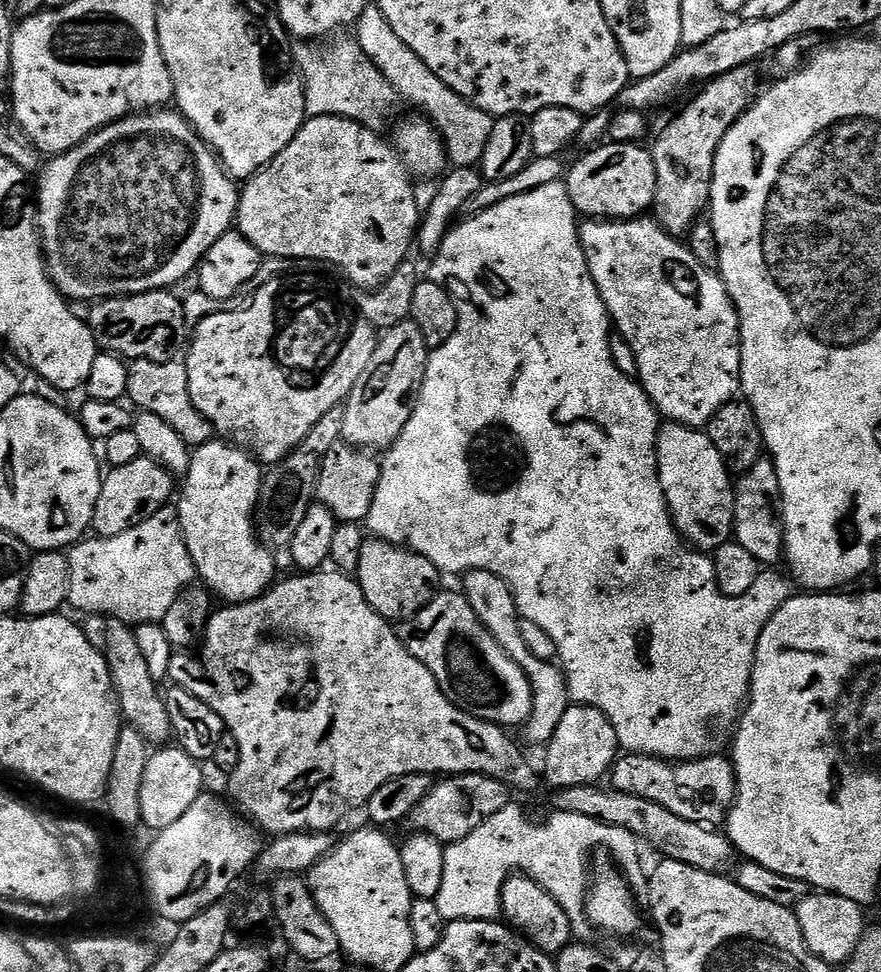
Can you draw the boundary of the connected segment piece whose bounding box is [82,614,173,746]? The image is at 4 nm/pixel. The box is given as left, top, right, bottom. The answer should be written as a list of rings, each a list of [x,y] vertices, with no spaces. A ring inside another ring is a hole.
[[[93,614],[83,617],[82,627],[90,646],[94,646],[94,650],[98,650],[104,656],[112,684],[116,687],[120,715],[126,724],[136,730],[149,745],[167,745],[173,739],[170,714],[166,714],[161,685],[146,666],[146,658],[138,647],[135,631],[118,618]]]

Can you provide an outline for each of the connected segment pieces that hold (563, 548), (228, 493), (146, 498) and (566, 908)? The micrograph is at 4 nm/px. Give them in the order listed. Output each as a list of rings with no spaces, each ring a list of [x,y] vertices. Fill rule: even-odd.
[[[561,182],[550,186],[538,186],[538,190],[530,190],[526,194],[506,198],[506,202],[498,202],[498,206],[490,206],[490,210],[483,217],[483,220],[485,228],[453,227],[447,238],[442,242],[442,246],[438,249],[436,255],[431,257],[432,272],[430,272],[430,278],[434,283],[443,284],[447,287],[450,298],[455,302],[458,310],[458,326],[454,330],[450,342],[446,342],[440,348],[431,349],[428,365],[424,371],[424,380],[420,384],[420,391],[416,393],[412,406],[410,422],[406,422],[400,437],[392,443],[391,448],[383,453],[380,460],[378,490],[374,490],[374,502],[370,506],[370,514],[366,521],[367,531],[377,540],[385,540],[391,544],[406,547],[411,552],[417,552],[422,558],[434,562],[434,566],[441,574],[448,575],[449,572],[450,575],[459,577],[463,573],[473,572],[474,570],[486,570],[490,574],[498,574],[498,578],[502,578],[502,582],[506,582],[512,587],[514,602],[521,617],[542,626],[542,630],[546,630],[546,634],[550,634],[550,638],[554,638],[559,663],[564,669],[564,677],[568,679],[568,694],[571,703],[589,704],[598,710],[602,710],[602,714],[606,714],[606,718],[610,718],[610,722],[618,734],[620,747],[625,753],[637,752],[643,756],[657,756],[659,760],[675,761],[701,760],[704,756],[713,755],[715,748],[712,747],[716,744],[716,736],[712,731],[715,728],[724,728],[728,723],[731,725],[741,715],[742,705],[745,703],[752,687],[752,667],[756,661],[756,643],[762,634],[762,630],[766,630],[770,618],[786,601],[792,599],[794,595],[793,585],[787,575],[784,575],[785,577],[775,576],[772,573],[775,571],[764,570],[761,571],[758,582],[754,582],[754,586],[750,586],[748,595],[722,596],[718,590],[718,582],[714,578],[714,562],[711,555],[701,552],[699,548],[693,548],[677,532],[676,527],[672,525],[672,515],[660,485],[658,462],[656,461],[656,436],[660,433],[662,427],[662,417],[656,411],[656,407],[653,406],[652,400],[646,395],[641,384],[633,377],[622,374],[622,370],[618,370],[618,366],[614,366],[612,355],[610,354],[610,317],[608,308],[598,294],[598,286],[594,286],[594,278],[588,274],[588,263],[580,245],[578,213],[574,202],[570,202],[567,183]]]
[[[214,438],[193,451],[188,475],[182,480],[184,489],[181,492],[179,489],[178,492],[180,528],[184,532],[184,541],[190,550],[190,558],[196,564],[199,579],[228,604],[247,604],[250,600],[258,599],[277,579],[276,560],[272,557],[275,556],[273,549],[261,544],[254,523],[254,513],[260,500],[260,487],[263,481],[262,465],[252,453],[229,444],[223,438]]]
[[[141,458],[134,462],[129,462],[127,466],[118,466],[111,469],[103,477],[100,485],[100,493],[98,494],[98,506],[94,506],[94,518],[92,519],[91,531],[97,537],[107,538],[109,536],[117,536],[126,530],[130,530],[134,526],[138,526],[146,518],[150,518],[154,514],[158,514],[162,509],[169,507],[171,498],[174,496],[174,488],[172,492],[172,483],[174,477],[172,473],[166,471],[158,462]]]
[[[509,802],[506,807],[494,814],[493,817],[488,818],[486,822],[482,822],[482,826],[478,826],[478,830],[474,830],[470,834],[466,834],[466,838],[462,838],[458,842],[447,845],[444,850],[444,865],[442,866],[442,890],[438,890],[435,901],[438,906],[438,910],[442,913],[442,918],[445,922],[449,920],[495,920],[499,921],[501,919],[502,913],[501,908],[503,906],[502,894],[503,894],[503,884],[507,882],[508,878],[513,874],[519,874],[522,876],[528,876],[538,886],[545,889],[550,894],[551,898],[562,908],[562,910],[569,916],[569,921],[571,923],[571,930],[574,934],[580,934],[580,932],[590,932],[591,924],[587,920],[587,895],[590,887],[590,869],[592,866],[592,861],[590,858],[592,852],[598,848],[608,850],[612,856],[611,859],[621,868],[625,877],[628,879],[630,885],[632,885],[635,891],[640,890],[640,892],[647,889],[647,873],[644,872],[640,864],[640,840],[639,837],[635,836],[628,830],[624,830],[621,827],[610,826],[608,823],[598,822],[597,819],[583,817],[582,814],[570,814],[569,812],[562,812],[559,810],[553,811],[554,814],[550,815],[546,820],[530,820],[525,812],[525,810],[516,802]]]

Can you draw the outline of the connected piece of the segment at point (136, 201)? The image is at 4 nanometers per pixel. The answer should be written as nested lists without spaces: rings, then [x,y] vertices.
[[[145,110],[131,116],[124,116],[115,120],[97,132],[91,132],[87,138],[70,151],[63,152],[60,156],[51,157],[41,167],[38,173],[40,185],[34,188],[34,203],[38,213],[40,225],[40,242],[44,245],[44,262],[48,266],[48,277],[52,285],[69,301],[108,300],[112,296],[137,296],[143,292],[158,292],[171,289],[172,284],[184,280],[188,275],[195,273],[200,267],[200,259],[233,227],[236,219],[236,208],[240,204],[240,193],[231,176],[224,171],[216,153],[209,148],[207,142],[192,129],[192,124],[176,110]]]

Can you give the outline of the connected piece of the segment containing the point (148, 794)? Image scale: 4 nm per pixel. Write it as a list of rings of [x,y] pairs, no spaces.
[[[164,746],[153,751],[146,762],[141,786],[141,821],[143,827],[159,830],[174,826],[196,799],[205,791],[204,772],[201,761],[186,754],[179,746]]]

